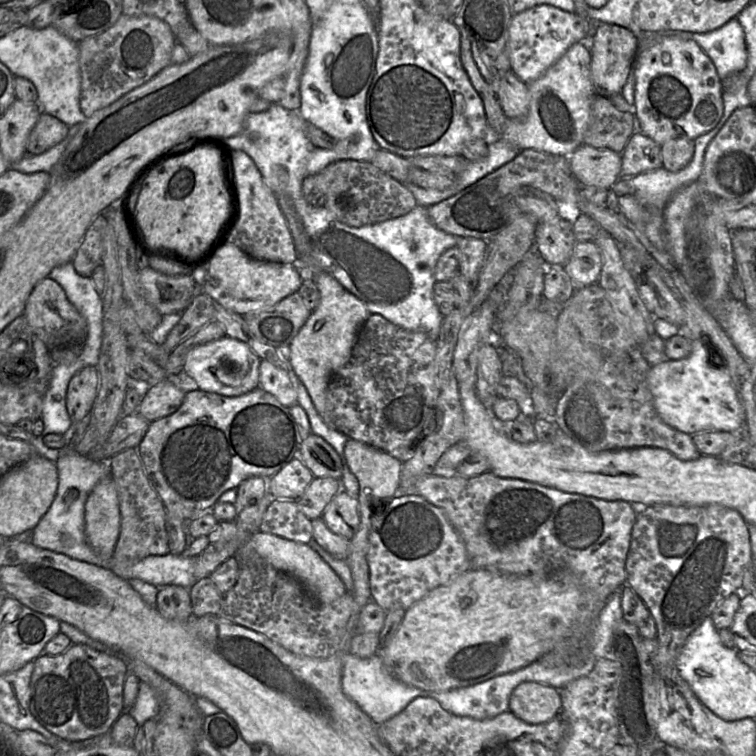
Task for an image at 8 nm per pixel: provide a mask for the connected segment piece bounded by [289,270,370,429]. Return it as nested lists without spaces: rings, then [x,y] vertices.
[[[320,270],[314,281],[320,292],[320,303],[290,343],[289,362],[304,384],[321,418],[330,428],[335,429],[334,407],[328,399],[330,377],[349,360],[358,334],[370,312],[360,299],[345,289],[327,271]]]

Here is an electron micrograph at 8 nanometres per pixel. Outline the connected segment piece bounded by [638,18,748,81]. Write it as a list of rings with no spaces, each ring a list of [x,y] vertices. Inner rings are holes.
[[[732,18],[715,30],[704,33],[681,30],[642,31],[638,37],[639,51],[645,50],[664,36],[694,40],[714,63],[721,81],[746,67],[748,52],[745,32],[736,18]]]

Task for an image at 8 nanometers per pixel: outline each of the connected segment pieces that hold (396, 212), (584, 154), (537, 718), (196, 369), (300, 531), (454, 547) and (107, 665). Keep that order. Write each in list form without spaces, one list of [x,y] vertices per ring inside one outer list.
[[[340,160],[315,175],[316,185],[326,196],[326,206],[344,224],[352,227],[383,222],[409,213],[417,204],[406,185],[369,161]]]
[[[582,145],[569,156],[569,164],[584,187],[608,189],[620,178],[622,159],[611,149]]]
[[[534,681],[517,685],[509,698],[509,710],[520,719],[539,724],[549,722],[561,711],[559,689]]]
[[[224,336],[193,347],[186,355],[183,369],[199,390],[226,397],[236,397],[259,387],[260,362],[261,359],[247,344]]]
[[[275,499],[263,517],[260,531],[303,544],[311,542],[313,536],[312,520],[301,511],[297,499]]]
[[[418,494],[394,495],[374,509],[367,562],[371,600],[386,612],[409,609],[432,589],[471,569],[464,542],[445,513]]]
[[[72,644],[58,655],[42,653],[34,660],[29,709],[52,734],[67,741],[83,741],[109,732],[124,712],[123,689],[127,661],[85,644]]]

